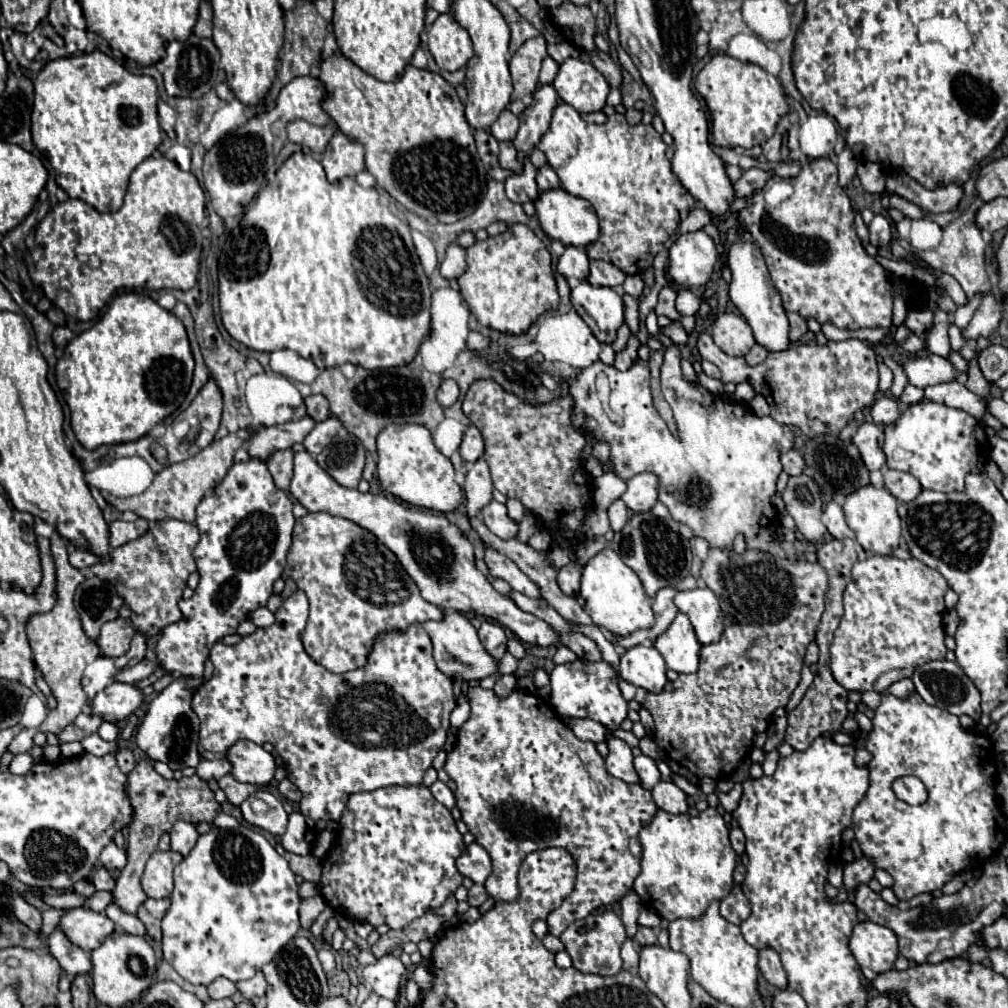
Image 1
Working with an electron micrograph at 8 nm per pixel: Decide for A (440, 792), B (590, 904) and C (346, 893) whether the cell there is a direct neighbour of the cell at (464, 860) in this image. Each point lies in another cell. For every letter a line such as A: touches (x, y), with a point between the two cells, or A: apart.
A: apart
B: touches (490, 859)
C: touches (456, 860)

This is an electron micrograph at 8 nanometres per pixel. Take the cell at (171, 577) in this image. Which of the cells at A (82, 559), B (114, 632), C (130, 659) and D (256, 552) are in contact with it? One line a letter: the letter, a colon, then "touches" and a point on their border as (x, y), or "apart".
A: touches (96, 562)
B: touches (132, 624)
C: touches (144, 635)
D: touches (195, 545)

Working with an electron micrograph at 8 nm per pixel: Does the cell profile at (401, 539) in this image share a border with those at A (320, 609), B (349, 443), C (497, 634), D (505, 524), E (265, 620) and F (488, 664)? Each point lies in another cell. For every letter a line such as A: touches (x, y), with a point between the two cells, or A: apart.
A: touches (387, 548)
B: touches (332, 476)
C: touches (494, 620)
D: apart
E: apart
F: touches (453, 610)

